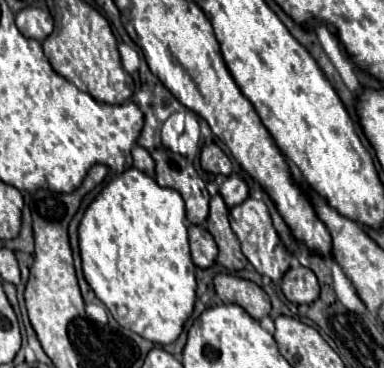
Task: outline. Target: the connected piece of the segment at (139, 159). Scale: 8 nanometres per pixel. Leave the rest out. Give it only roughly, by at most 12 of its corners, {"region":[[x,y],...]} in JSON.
{"region":[[135,145],[133,167],[155,175],[155,163],[147,149]]}

